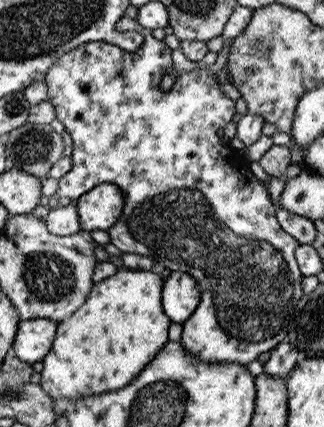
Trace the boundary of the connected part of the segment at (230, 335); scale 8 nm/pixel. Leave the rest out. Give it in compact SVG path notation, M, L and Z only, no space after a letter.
M124 16L119 20L116 29L142 36L143 40L138 50L128 52L120 48L119 45L104 41L86 43L60 56L60 59L56 60L55 65L52 66L44 80L48 87L47 100L53 104L56 118L62 122L65 131L70 134L70 138L73 140L72 168L59 179L58 189L54 196L61 202L73 202L80 196L86 195L88 191L98 187L99 184L119 185L125 193L124 232L107 231L109 239L112 240L111 243L122 253L140 254L151 258L156 267L161 270L186 272L195 277L200 288L204 288L204 294L201 294L201 302L196 307L194 314L182 323L183 331L180 341L182 341L183 347L192 356L199 357L199 360L203 362L244 365L254 363L262 352L271 351L276 344L285 340L293 312L298 301L304 296L301 289L304 276L300 272L299 264L295 259L296 247L301 244L280 226L274 202L266 191L264 180L256 180L256 192L254 194L244 194L244 190L250 192L250 182L246 178L244 178L244 182L240 182L240 173L244 174L247 169L246 155L233 148L228 138L224 139L224 126L232 124L232 120L236 120L236 112L240 112L240 108L236 108L236 100L233 100L232 96L228 96L228 88L224 88L224 83L221 83L216 75L210 75L208 68L204 68L200 69L196 75L178 77L170 87L164 86L163 79L175 72L174 58L170 58L170 50L166 48L166 43L154 38L152 30L148 30L136 19Z

